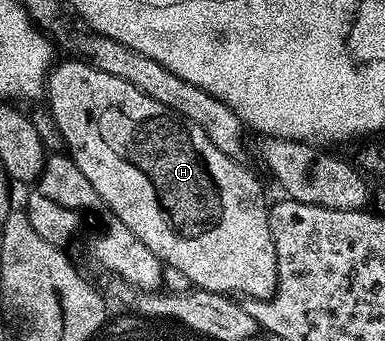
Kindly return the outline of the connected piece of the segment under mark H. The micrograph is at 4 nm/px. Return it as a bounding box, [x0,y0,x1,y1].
[46,58,277,300]

